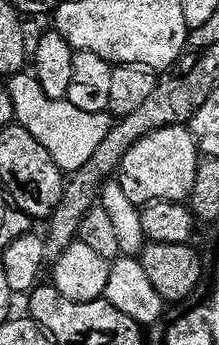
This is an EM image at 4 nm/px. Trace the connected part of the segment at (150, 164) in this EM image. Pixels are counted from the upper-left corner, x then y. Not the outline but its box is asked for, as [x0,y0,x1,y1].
[115,125,202,207]

